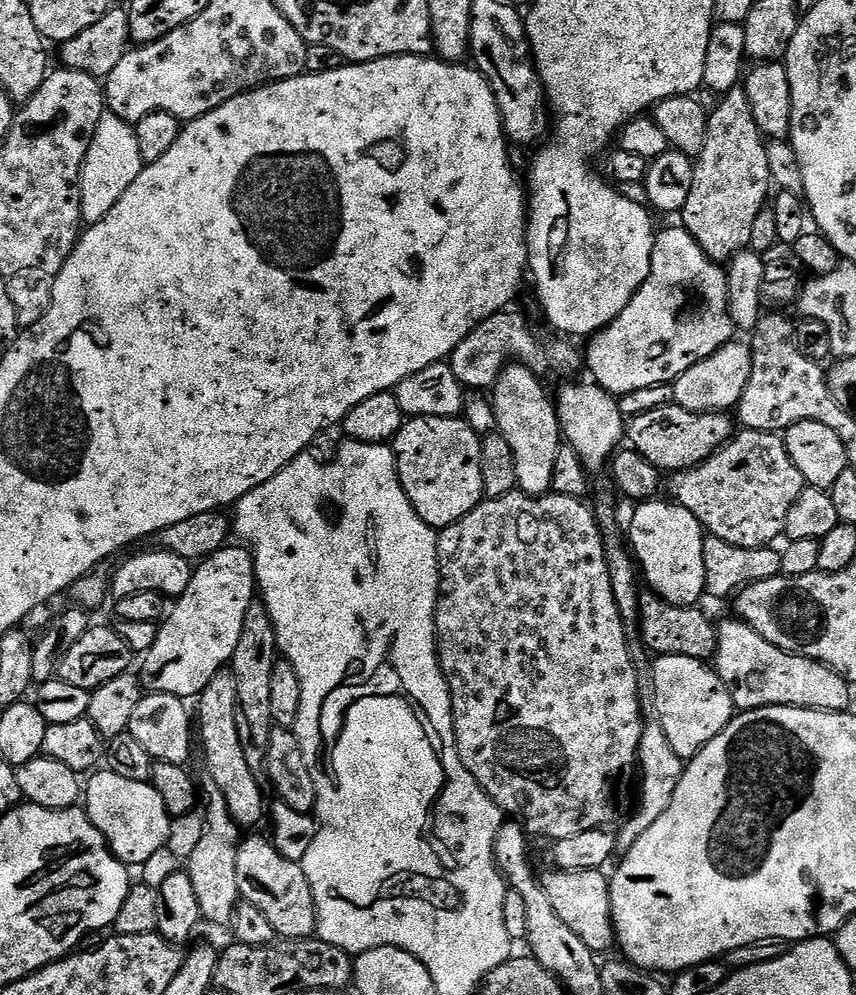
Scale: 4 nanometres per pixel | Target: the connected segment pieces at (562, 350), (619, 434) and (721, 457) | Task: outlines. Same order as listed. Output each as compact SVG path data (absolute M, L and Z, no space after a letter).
M501 310L495 312L489 320L483 320L473 332L466 334L466 338L462 338L462 342L458 342L458 346L453 350L450 357L450 363L454 370L454 378L458 378L458 382L464 385L465 389L488 390L495 384L501 372L513 362L518 362L522 366L526 366L535 376L541 378L549 378L548 376L564 376L560 378L575 377L572 375L574 375L579 368L582 368L581 349L579 352L579 350L572 345L575 343L568 338L543 340L543 338L528 325L524 317L512 311L513 310Z
M564 382L560 388L560 393L555 393L554 403L556 413L560 419L560 430L563 439L569 446L576 451L576 456L584 466L584 471L589 474L595 474L609 467L610 461L616 455L618 449L626 440L626 417L620 412L620 402L611 392L601 388L595 382L588 384L572 384L576 382Z
M747 430L737 431L732 439L706 462L702 462L697 468L675 473L671 480L671 499L690 510L690 514L698 518L707 535L717 536L722 538L722 542L730 542L743 548L767 548L775 545L775 540L784 536L786 514L790 514L794 498L798 498L798 494L802 494L806 486L802 474L798 474L798 466L794 466L786 450L783 435Z

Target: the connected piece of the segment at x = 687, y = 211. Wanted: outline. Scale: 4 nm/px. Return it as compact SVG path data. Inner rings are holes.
M743 87L730 89L719 100L720 105L708 113L706 146L694 160L690 198L686 198L686 206L682 210L682 226L711 260L728 262L749 247L754 220L769 203L768 191L772 192L774 185L768 161L768 144L758 130L758 122L754 122L754 110L750 110L750 98L746 98Z

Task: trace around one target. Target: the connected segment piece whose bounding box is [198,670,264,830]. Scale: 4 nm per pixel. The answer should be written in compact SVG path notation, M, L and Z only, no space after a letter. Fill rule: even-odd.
M230 670L219 672L212 681L206 686L206 690L202 690L198 697L200 703L200 720L198 716L198 744L204 747L204 760L208 763L208 772L212 775L212 780L216 783L215 791L224 797L228 803L228 809L233 820L244 830L252 830L256 823L264 816L264 796L260 793L260 784L257 773L250 770L250 766L246 766L246 754L242 746L242 738L240 737L241 721L238 719L238 682L234 678L234 674Z

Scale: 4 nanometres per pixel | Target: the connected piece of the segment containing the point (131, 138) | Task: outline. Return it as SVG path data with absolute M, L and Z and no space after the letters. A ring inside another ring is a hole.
M105 111L94 130L90 150L84 156L84 168L80 171L80 215L85 221L95 222L106 218L110 210L130 190L134 178L144 169L144 159L138 150L138 138L133 125Z

